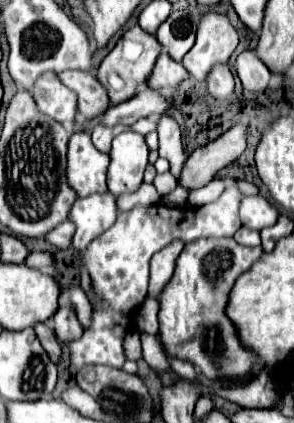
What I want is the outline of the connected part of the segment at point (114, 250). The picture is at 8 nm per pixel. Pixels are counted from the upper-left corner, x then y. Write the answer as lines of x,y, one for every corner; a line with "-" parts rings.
229,184
215,202
201,208
173,208
165,204
153,204
121,212
115,224
101,236
97,236
97,240
89,244
83,256
83,264
91,274
95,306
91,314
91,324
83,330
83,336
67,344
71,364
75,368
87,364
121,368
125,362
123,340
133,328
133,310
139,310
147,296
151,256
173,240
193,242
197,238
231,238
241,228
237,214
239,202
241,192
237,190
237,186

